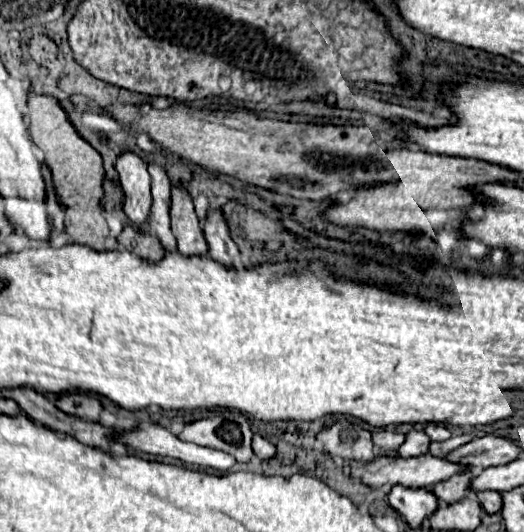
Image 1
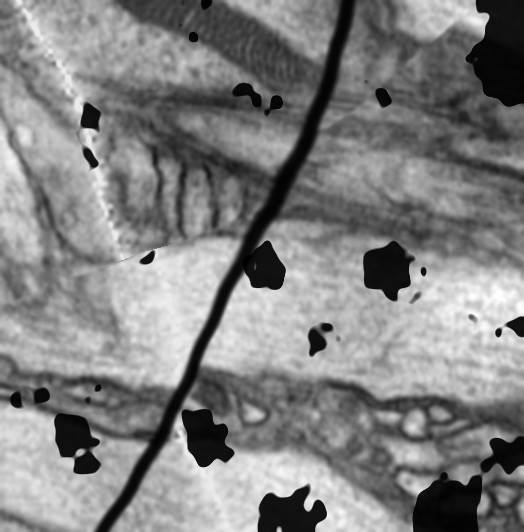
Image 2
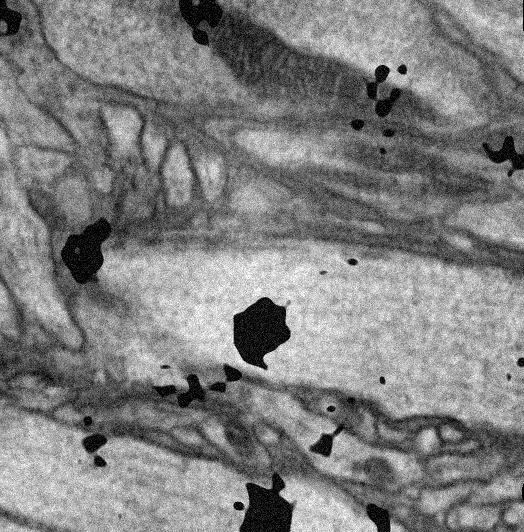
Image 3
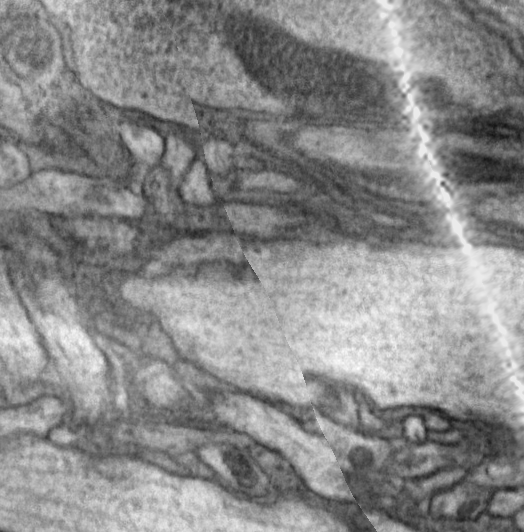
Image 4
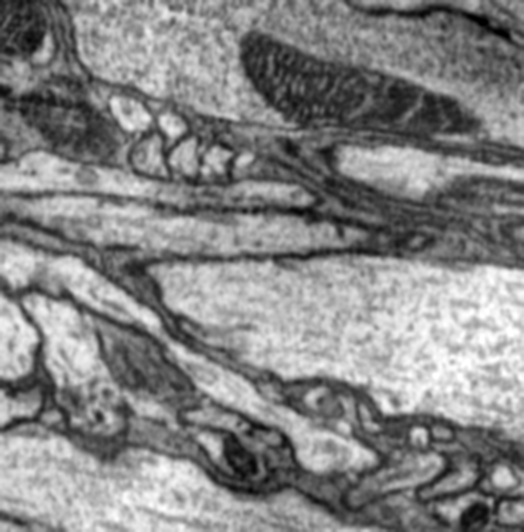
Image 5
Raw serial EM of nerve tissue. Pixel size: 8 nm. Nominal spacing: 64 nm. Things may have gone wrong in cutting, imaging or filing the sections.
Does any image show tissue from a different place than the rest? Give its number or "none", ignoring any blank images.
none

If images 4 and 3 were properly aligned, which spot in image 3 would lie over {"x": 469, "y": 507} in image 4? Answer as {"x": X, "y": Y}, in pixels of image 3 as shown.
{"x": 485, "y": 518}

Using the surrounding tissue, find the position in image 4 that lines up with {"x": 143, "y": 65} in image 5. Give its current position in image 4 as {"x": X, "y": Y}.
{"x": 152, "y": 87}

